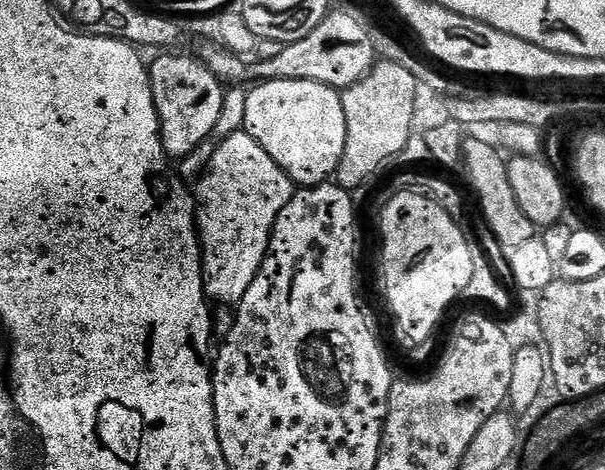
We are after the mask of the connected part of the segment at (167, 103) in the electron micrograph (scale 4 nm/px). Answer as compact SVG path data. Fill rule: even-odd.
M162 53L159 59L149 60L148 70L162 148L171 160L181 161L192 149L211 138L210 134L222 119L226 99L222 96L224 84L206 68L201 58L174 54L178 53Z

